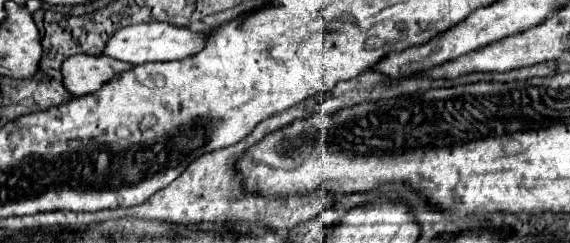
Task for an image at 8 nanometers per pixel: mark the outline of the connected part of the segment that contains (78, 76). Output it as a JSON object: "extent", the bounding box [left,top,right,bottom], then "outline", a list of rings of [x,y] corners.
{"extent":[62,54,134,96],"outline":[[[76,54],[62,64],[64,86],[74,96],[86,96],[86,94],[98,92],[104,84],[108,84],[110,80],[116,80],[122,72],[132,68],[134,66],[128,66],[128,62],[120,62],[104,54],[102,56]]]}

